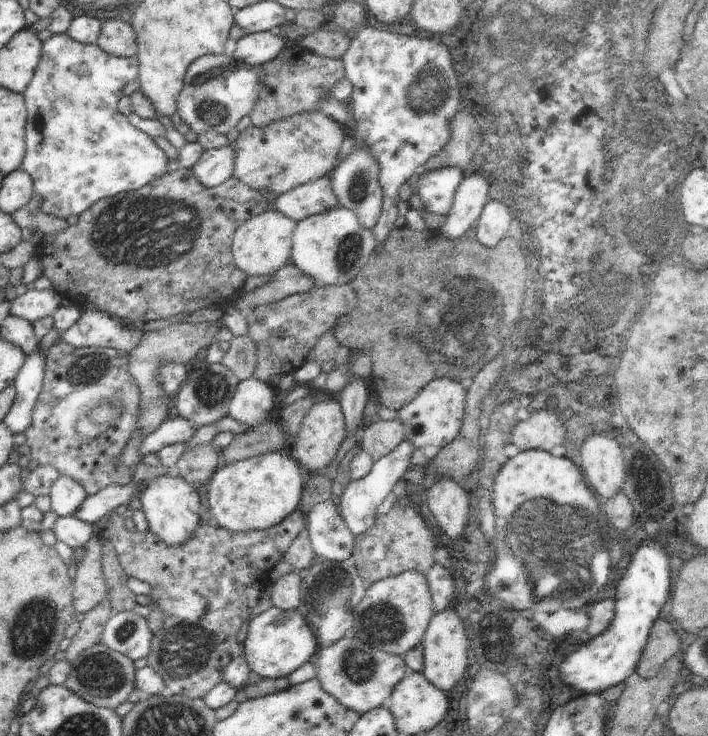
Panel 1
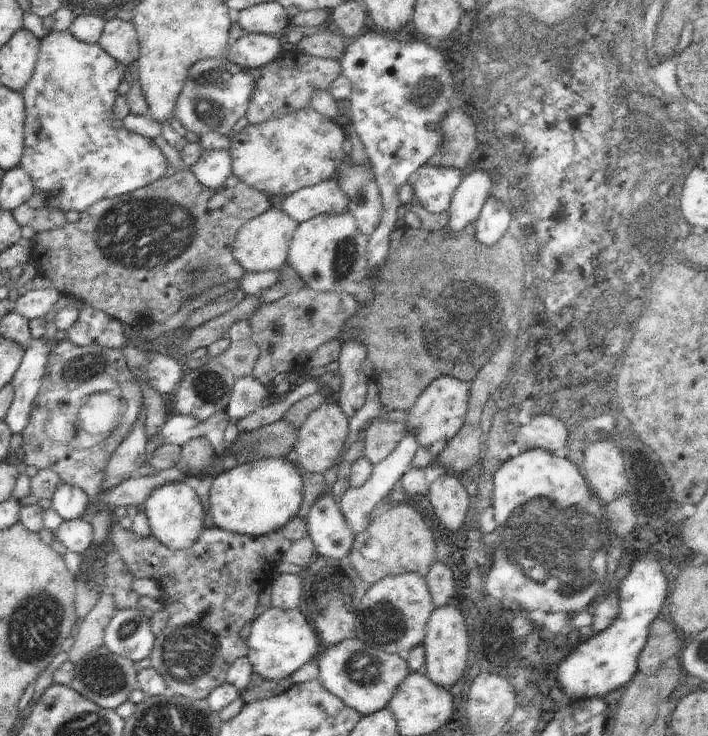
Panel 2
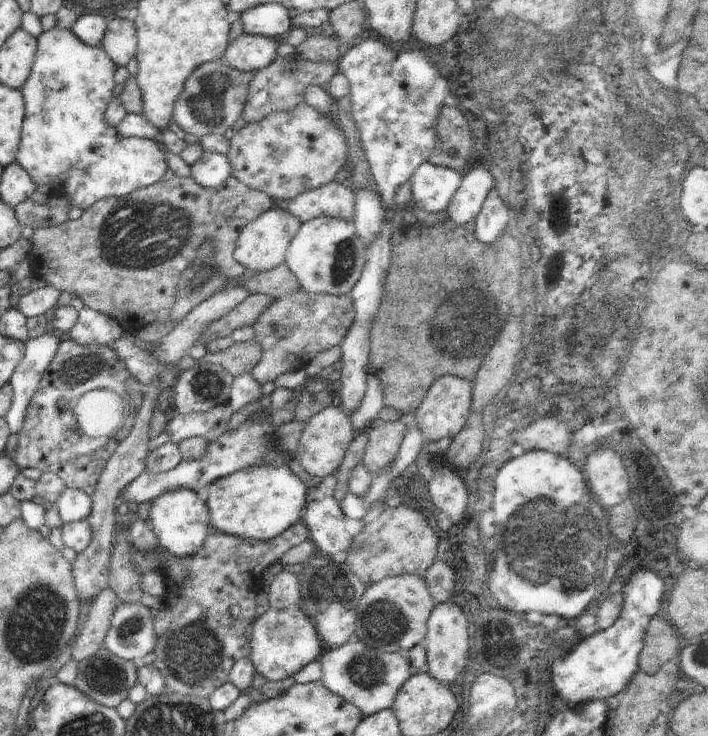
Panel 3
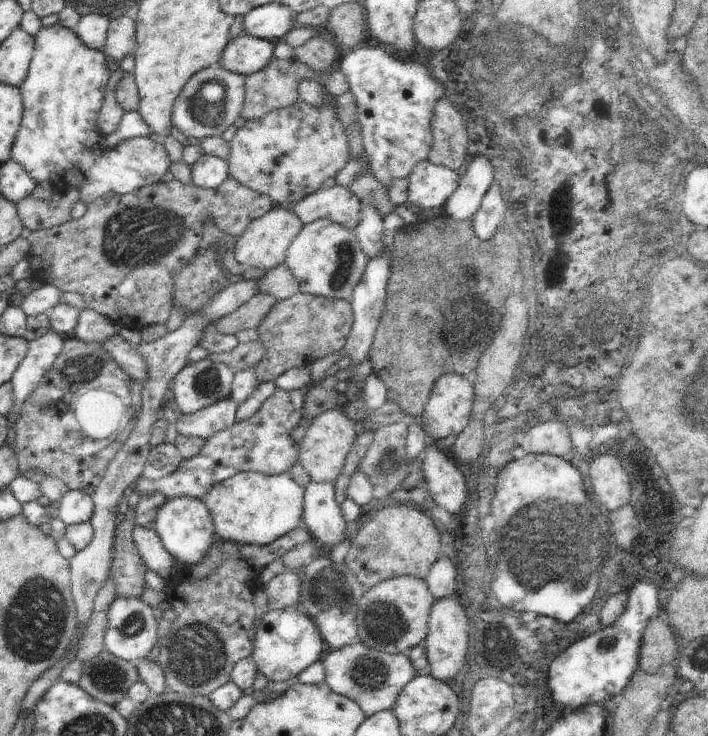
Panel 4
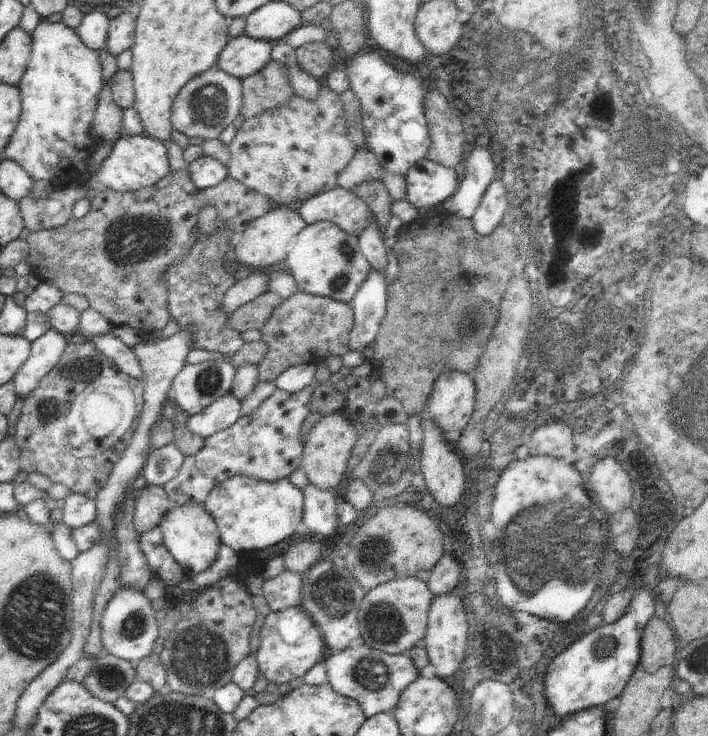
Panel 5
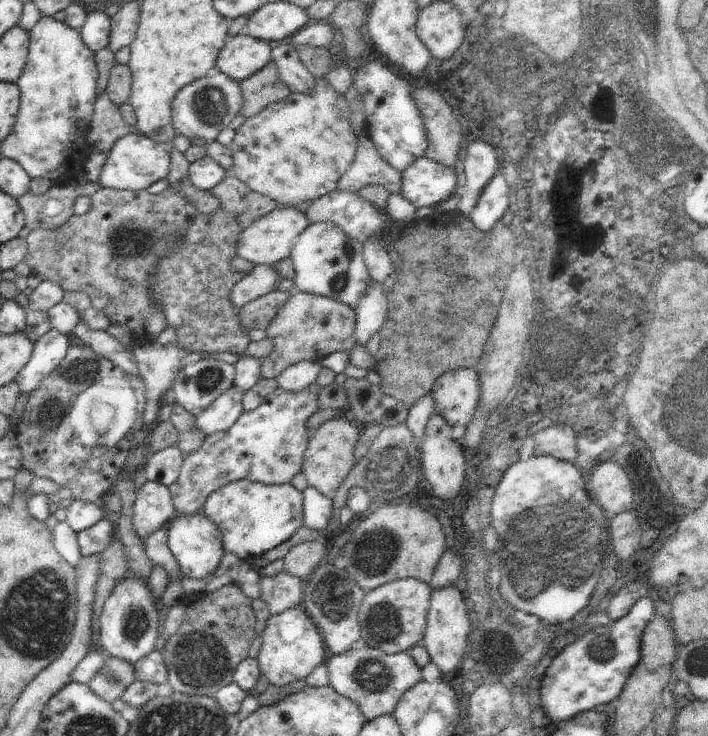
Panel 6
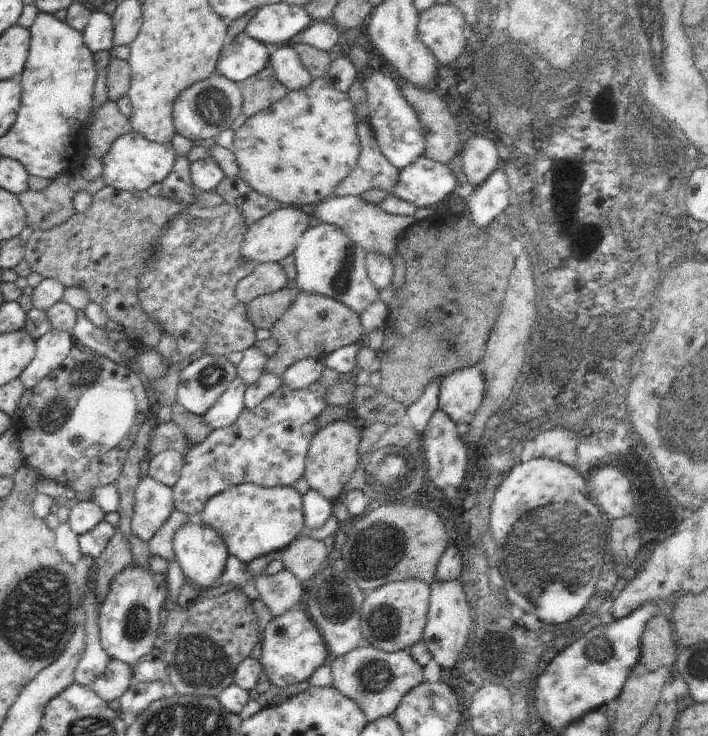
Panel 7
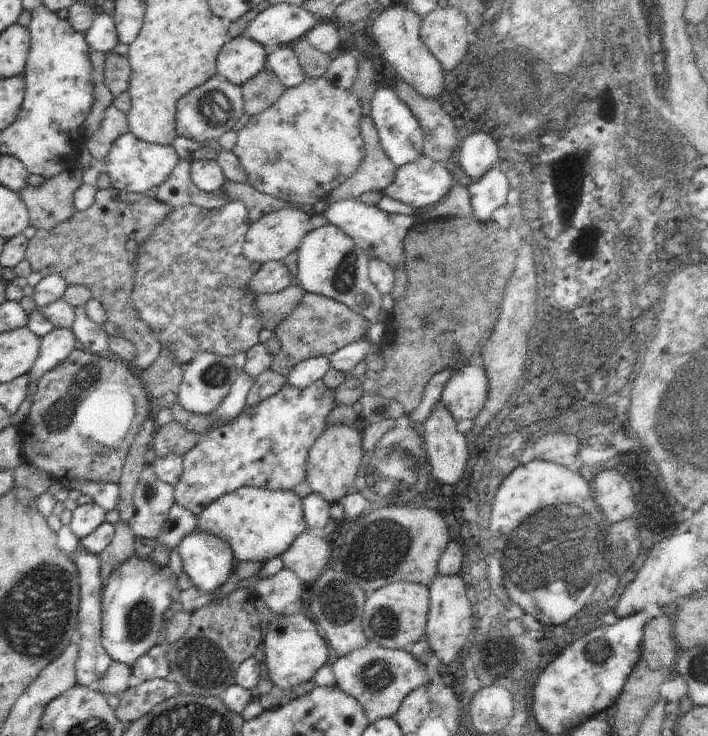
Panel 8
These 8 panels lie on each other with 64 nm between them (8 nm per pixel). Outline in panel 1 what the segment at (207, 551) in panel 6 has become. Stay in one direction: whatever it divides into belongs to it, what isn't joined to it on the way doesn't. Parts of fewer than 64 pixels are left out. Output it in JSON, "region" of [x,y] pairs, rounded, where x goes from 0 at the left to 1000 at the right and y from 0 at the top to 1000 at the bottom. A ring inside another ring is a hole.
{"region":[[[243,641],[215,651],[199,671],[198,679],[210,720],[237,742],[264,738],[275,728],[277,717],[285,712],[282,708],[285,688],[278,663],[250,643]]]}

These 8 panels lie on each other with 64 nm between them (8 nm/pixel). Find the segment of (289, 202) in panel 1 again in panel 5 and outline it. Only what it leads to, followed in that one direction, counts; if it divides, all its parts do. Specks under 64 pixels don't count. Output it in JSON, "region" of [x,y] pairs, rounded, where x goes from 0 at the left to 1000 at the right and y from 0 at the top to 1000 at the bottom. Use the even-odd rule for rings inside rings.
{"region":[[[482,254],[441,266],[427,276],[419,291],[432,306],[465,300],[503,322],[511,318],[511,313],[520,307],[527,293],[511,269],[506,269],[499,260]]]}

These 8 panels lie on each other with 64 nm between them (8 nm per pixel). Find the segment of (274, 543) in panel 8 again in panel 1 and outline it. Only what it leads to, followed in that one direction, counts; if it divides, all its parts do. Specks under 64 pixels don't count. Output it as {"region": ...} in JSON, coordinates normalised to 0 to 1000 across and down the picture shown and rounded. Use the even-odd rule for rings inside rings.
{"region":[[[408,613],[364,618],[306,639],[294,655],[299,711],[326,721],[376,721],[424,688],[432,643]]]}

